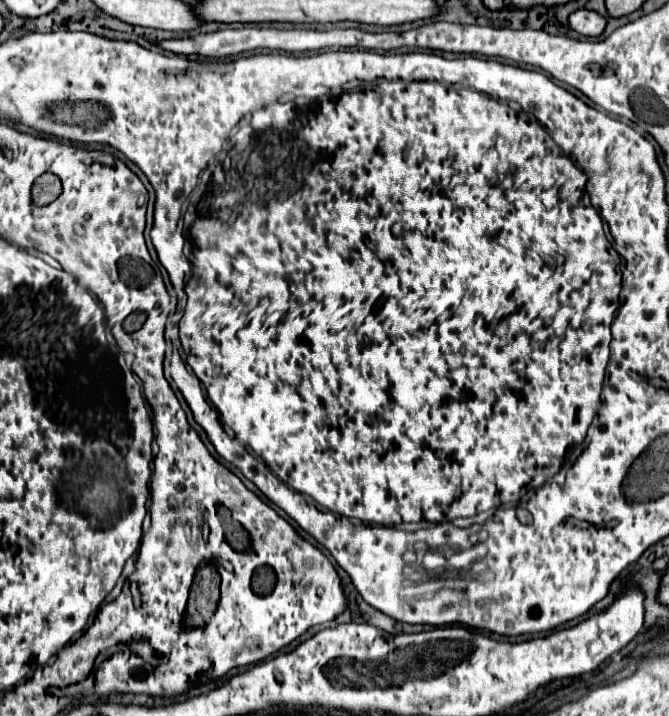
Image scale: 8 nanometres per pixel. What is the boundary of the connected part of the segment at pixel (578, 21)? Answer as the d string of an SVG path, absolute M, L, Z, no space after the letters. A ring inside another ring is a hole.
M576 10L570 14L568 18L568 24L574 32L582 34L582 36L600 36L604 32L604 26L606 26L606 20L598 14L598 12L592 12L592 10Z

